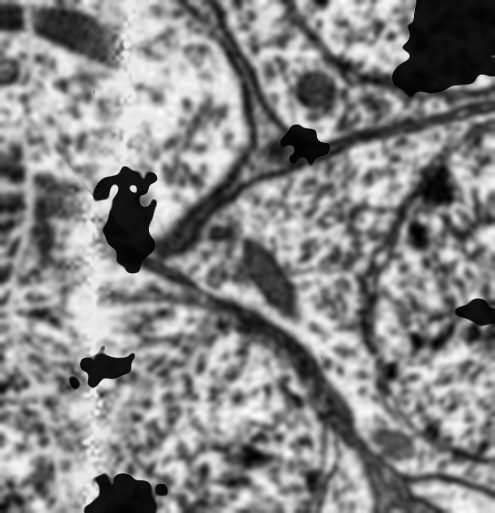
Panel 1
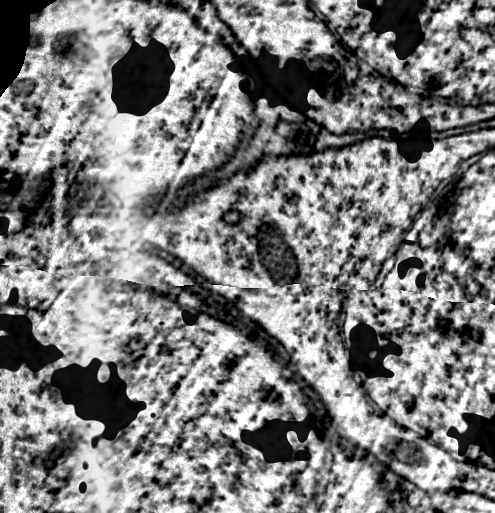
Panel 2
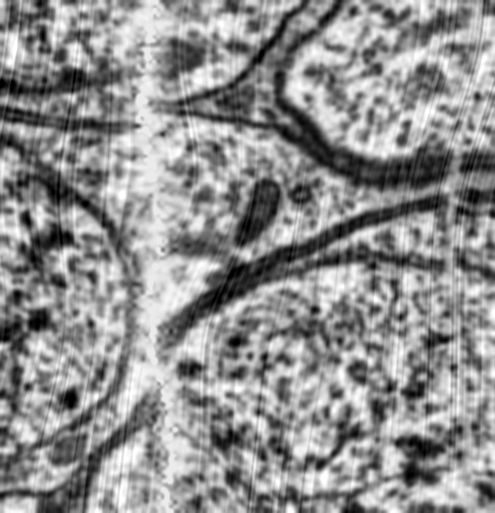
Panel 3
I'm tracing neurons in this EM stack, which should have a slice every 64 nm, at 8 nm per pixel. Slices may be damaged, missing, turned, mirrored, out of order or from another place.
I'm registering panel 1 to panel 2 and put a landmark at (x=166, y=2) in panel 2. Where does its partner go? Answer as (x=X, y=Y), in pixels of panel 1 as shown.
(x=163, y=1)

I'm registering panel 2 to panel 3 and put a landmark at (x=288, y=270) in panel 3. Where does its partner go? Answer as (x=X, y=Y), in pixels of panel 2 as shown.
(x=194, y=300)

